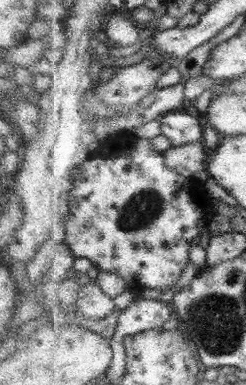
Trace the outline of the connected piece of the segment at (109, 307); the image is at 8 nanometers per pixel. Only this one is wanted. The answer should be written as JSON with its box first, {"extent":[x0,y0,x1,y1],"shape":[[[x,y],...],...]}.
{"extent":[76,284,115,321],"shape":[[[83,284],[78,293],[76,307],[87,321],[103,320],[115,312],[115,302],[97,285]]]}

